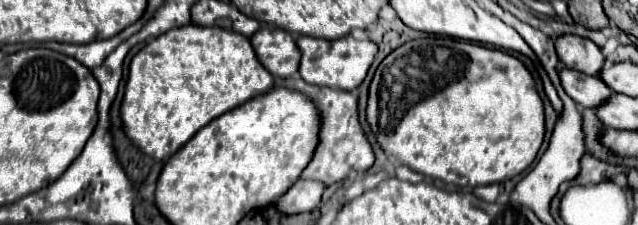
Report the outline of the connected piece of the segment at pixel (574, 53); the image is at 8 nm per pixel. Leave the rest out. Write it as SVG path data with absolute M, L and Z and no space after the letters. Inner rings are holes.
M562 35L556 39L556 53L564 67L582 71L586 75L598 75L604 65L604 55L598 45L586 37Z

